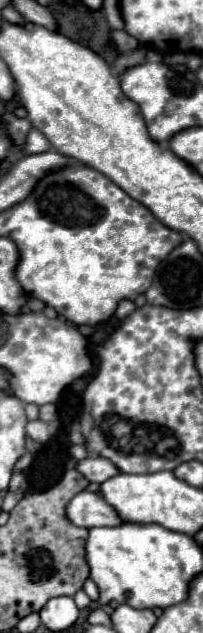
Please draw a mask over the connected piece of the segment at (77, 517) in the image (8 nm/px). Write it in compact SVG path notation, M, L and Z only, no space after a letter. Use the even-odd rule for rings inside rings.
M79 492L67 504L67 518L75 526L93 528L93 526L117 526L121 524L115 510L95 492Z

